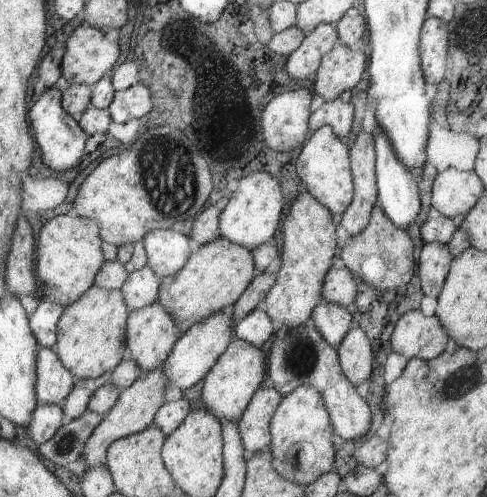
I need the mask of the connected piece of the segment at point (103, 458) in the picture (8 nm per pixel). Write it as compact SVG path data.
M155 370L151 372L145 380L137 380L131 388L127 388L119 402L113 406L113 410L103 416L103 422L99 424L99 428L93 432L93 436L87 440L87 446L85 446L85 456L83 456L83 472L85 476L99 468L99 466L105 466L107 460L109 460L109 450L115 442L119 442L121 438L129 438L129 436L135 436L135 434L141 434L145 430L149 430L149 426L157 420L157 414L159 410L167 404L165 402L165 394L167 394L167 386L169 386L169 378L165 374L165 370Z

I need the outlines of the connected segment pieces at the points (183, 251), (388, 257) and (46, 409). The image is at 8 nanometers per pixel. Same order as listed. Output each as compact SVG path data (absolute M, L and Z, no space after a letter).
M153 230L143 240L149 254L149 268L153 268L159 278L169 278L179 274L191 260L191 240L185 232L175 230Z
M379 206L371 210L371 224L367 230L361 230L357 236L351 236L339 252L343 266L351 272L351 276L359 282L365 282L377 290L393 290L405 286L415 272L413 266L413 244L403 228L395 226Z
M39 404L31 424L27 426L27 434L37 446L45 446L45 442L51 442L65 424L67 424L67 414L63 412L63 406Z

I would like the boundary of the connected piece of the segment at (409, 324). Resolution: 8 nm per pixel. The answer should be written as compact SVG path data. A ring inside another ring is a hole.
M419 310L405 312L389 336L391 354L399 354L405 360L419 358L429 362L447 348L447 334L439 326L435 316L423 316Z

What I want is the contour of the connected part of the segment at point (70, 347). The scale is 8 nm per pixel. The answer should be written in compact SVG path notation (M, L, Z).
M93 286L79 302L67 306L59 322L59 344L55 350L77 380L97 380L103 374L113 374L125 360L133 358L127 344L131 314L133 310L127 306L123 290L105 290L99 286Z

